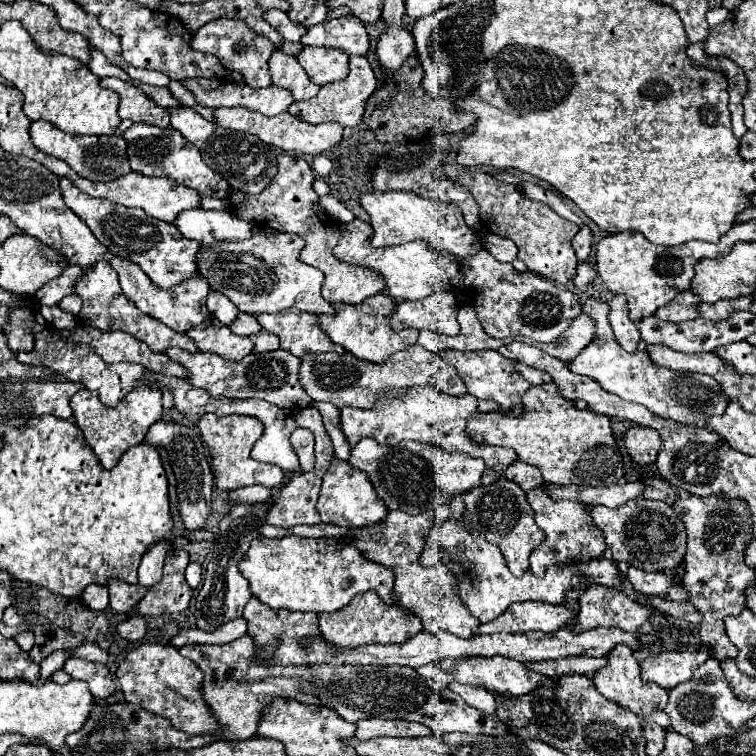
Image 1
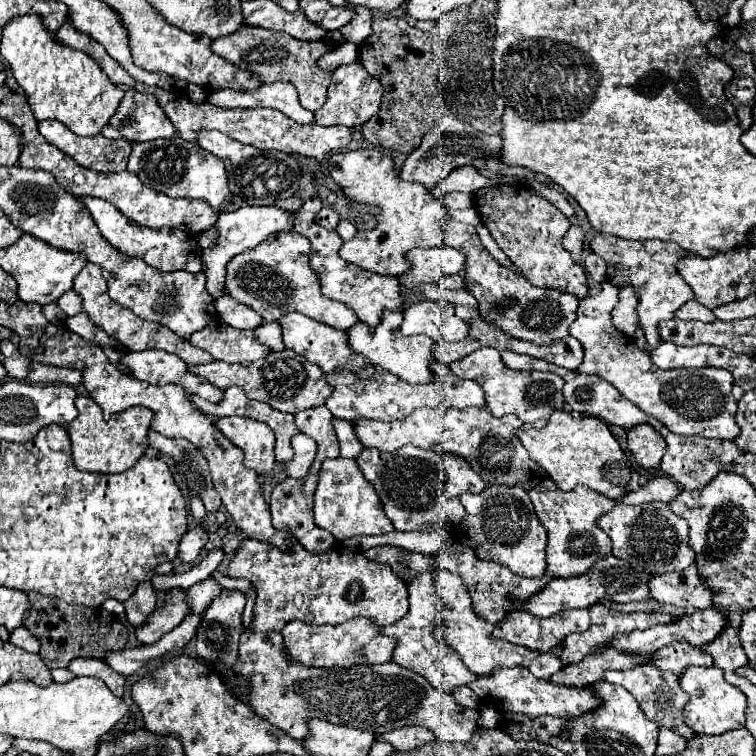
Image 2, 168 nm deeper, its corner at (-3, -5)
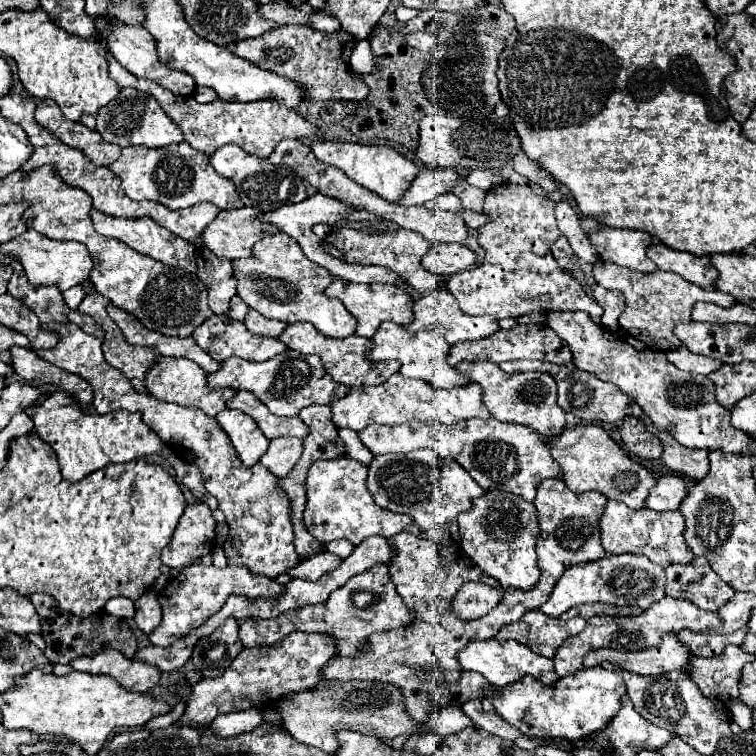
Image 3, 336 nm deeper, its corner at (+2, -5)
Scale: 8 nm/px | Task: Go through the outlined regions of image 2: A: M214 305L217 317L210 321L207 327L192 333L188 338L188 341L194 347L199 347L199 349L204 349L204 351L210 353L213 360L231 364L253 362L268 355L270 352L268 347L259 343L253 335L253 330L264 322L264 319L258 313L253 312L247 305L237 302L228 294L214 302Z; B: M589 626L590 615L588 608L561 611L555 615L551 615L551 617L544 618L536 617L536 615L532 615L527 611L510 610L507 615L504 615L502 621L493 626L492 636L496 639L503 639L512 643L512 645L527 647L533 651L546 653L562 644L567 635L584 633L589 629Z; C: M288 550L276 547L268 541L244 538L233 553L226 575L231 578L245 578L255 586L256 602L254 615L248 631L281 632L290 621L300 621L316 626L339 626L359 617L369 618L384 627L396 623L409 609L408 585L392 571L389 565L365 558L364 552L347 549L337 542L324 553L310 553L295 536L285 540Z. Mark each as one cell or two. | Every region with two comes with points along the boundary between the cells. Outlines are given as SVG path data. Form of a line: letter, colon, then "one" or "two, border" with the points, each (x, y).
A: two, border (217, 317), (219, 316), (231, 326), (252, 331)
B: one
C: one

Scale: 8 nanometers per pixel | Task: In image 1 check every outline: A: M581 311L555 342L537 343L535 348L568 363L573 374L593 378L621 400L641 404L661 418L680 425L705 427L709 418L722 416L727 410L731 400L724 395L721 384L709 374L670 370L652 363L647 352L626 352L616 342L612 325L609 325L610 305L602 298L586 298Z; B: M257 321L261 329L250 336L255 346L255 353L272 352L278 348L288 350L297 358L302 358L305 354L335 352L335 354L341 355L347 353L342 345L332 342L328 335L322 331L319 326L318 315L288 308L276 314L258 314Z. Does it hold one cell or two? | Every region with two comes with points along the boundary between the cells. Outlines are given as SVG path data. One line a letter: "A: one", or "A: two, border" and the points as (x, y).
A: two, border (582, 313), (592, 321), (595, 333), (591, 340), (568, 363)
B: two, border (261, 329), (263, 328), (273, 333), (279, 339), (280, 347)

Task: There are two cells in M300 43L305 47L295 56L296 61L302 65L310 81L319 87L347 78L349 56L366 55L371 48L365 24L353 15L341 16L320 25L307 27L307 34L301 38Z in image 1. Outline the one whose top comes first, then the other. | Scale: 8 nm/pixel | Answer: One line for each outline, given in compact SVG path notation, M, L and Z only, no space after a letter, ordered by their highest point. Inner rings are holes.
M353 15L307 27L307 34L300 43L303 46L342 49L349 56L366 55L371 48L365 24Z
M305 46L295 57L310 81L319 87L348 77L349 54L345 50Z

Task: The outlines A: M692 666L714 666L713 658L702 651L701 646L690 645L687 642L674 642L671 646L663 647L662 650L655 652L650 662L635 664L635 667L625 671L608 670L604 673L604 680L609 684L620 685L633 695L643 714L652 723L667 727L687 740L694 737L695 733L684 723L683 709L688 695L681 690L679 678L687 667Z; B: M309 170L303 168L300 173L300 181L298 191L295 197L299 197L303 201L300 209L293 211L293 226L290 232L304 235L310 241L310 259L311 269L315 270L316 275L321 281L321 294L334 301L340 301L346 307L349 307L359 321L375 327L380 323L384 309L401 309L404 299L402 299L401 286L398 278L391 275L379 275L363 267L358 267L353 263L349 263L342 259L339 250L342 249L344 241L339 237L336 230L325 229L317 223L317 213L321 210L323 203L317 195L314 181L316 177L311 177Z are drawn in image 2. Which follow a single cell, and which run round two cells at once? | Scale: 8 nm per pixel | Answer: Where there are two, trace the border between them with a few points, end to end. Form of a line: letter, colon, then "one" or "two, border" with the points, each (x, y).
A: two, border (650, 662), (658, 670), (670, 671), (678, 678)
B: one

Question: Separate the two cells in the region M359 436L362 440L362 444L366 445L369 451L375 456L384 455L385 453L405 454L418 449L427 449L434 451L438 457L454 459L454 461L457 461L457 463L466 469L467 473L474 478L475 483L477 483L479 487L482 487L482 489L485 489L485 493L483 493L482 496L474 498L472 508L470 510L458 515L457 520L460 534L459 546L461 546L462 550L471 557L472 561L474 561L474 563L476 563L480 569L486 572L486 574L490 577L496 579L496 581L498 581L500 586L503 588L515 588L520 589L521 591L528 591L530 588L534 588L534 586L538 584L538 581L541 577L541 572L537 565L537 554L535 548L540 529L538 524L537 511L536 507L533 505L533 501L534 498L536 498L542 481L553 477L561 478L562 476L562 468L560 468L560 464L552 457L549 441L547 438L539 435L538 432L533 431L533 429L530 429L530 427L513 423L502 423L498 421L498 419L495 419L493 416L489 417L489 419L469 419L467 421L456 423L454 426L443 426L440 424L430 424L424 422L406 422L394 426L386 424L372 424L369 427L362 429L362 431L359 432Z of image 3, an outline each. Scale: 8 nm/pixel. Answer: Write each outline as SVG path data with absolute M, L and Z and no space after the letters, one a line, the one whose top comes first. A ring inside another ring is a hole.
M493 416L489 419L469 419L454 426L424 422L406 422L394 426L372 424L362 429L359 436L362 444L375 456L405 454L418 449L434 451L438 457L457 461L485 491L507 491L529 503L536 498L542 481L562 476L562 468L552 457L547 438L530 427L502 423Z
M485 491L482 496L474 498L472 508L458 515L460 541L459 546L466 552L487 575L498 581L503 588L515 588L528 591L534 588L541 577L540 568L537 565L535 551L540 532L536 507L533 503L524 501L507 491Z

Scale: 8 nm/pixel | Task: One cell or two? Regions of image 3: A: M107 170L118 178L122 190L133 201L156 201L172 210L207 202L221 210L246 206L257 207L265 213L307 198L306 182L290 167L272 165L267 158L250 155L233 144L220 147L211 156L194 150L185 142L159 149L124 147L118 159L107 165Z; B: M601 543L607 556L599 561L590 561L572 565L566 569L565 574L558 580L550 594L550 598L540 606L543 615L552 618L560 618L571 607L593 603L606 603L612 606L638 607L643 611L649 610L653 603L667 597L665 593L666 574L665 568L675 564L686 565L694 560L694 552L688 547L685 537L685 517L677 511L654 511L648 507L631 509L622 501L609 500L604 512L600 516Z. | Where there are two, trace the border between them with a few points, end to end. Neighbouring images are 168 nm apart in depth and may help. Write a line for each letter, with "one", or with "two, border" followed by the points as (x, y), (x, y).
A: two, border (209, 156), (211, 166), (222, 177), (227, 177), (230, 180), (244, 206)
B: two, border (607, 554), (622, 552), (643, 554), (652, 562), (664, 568)

